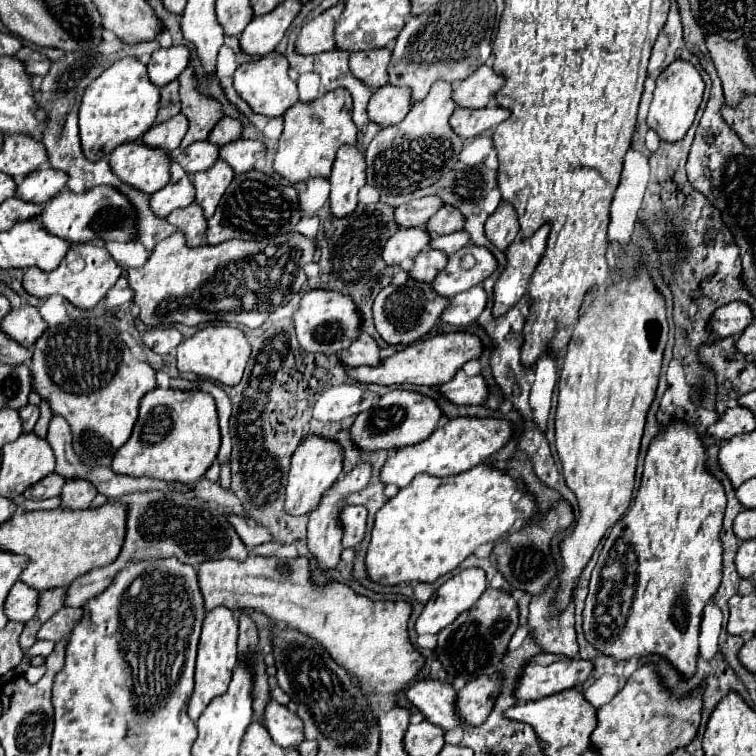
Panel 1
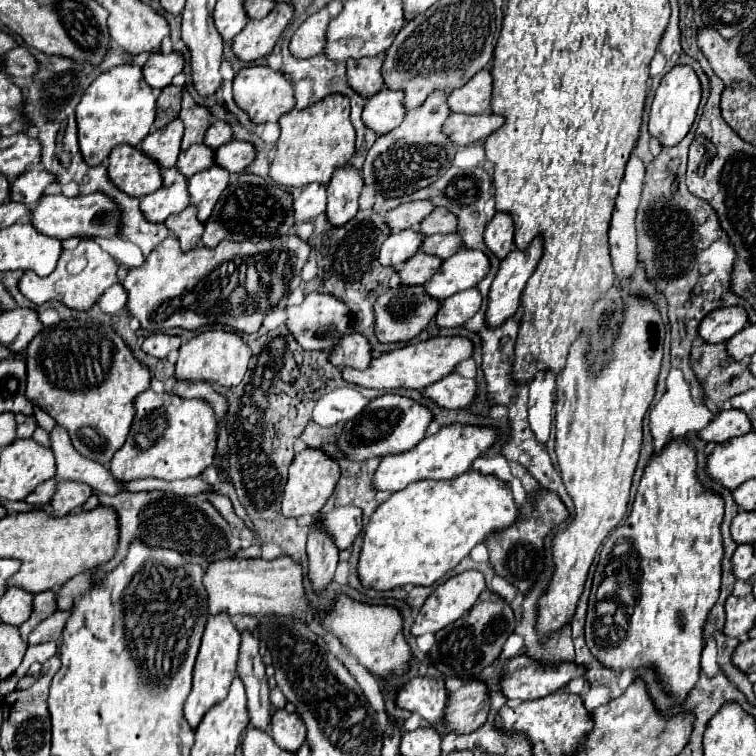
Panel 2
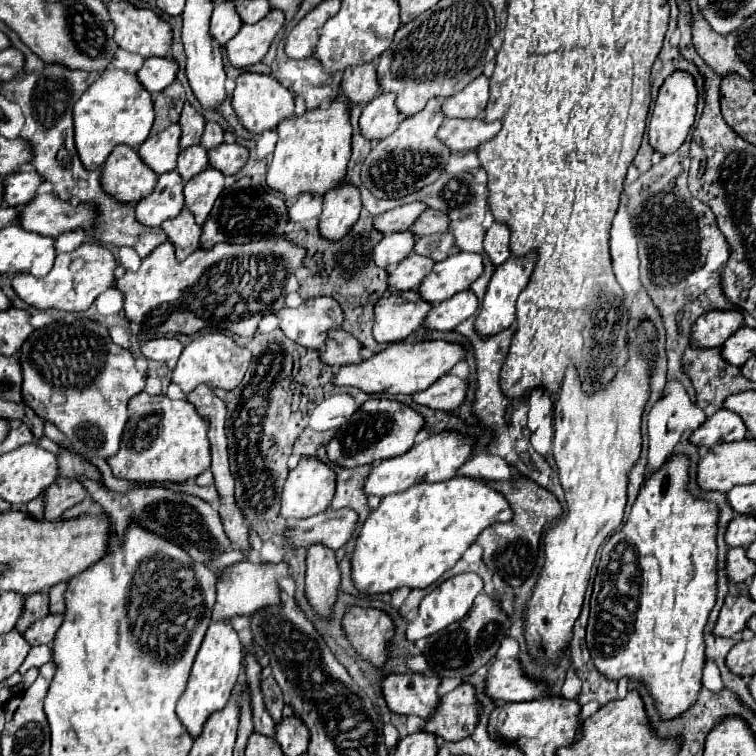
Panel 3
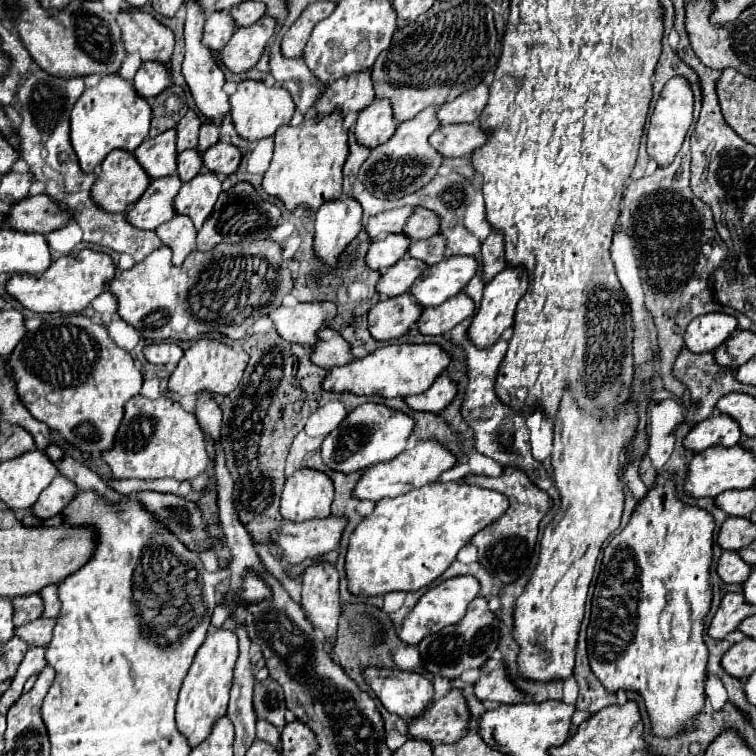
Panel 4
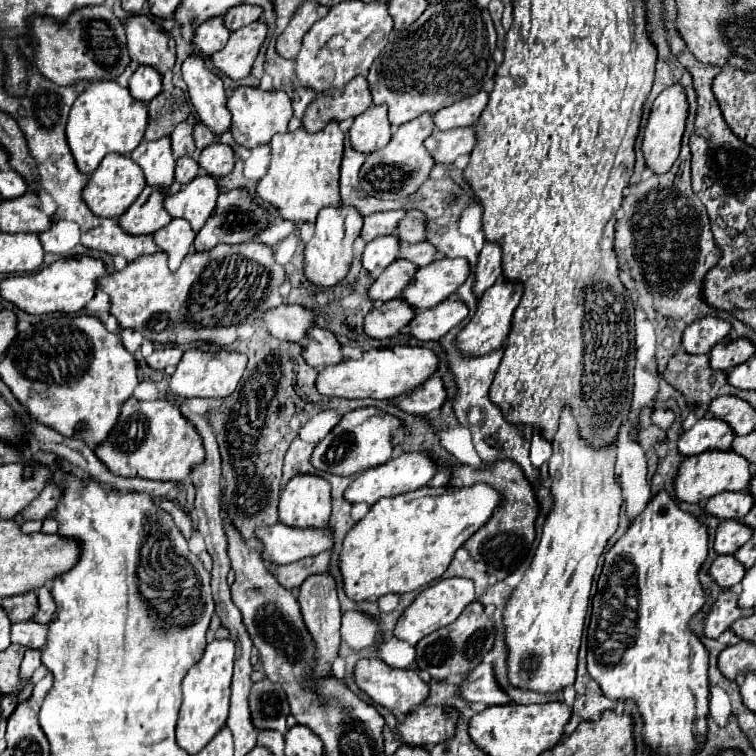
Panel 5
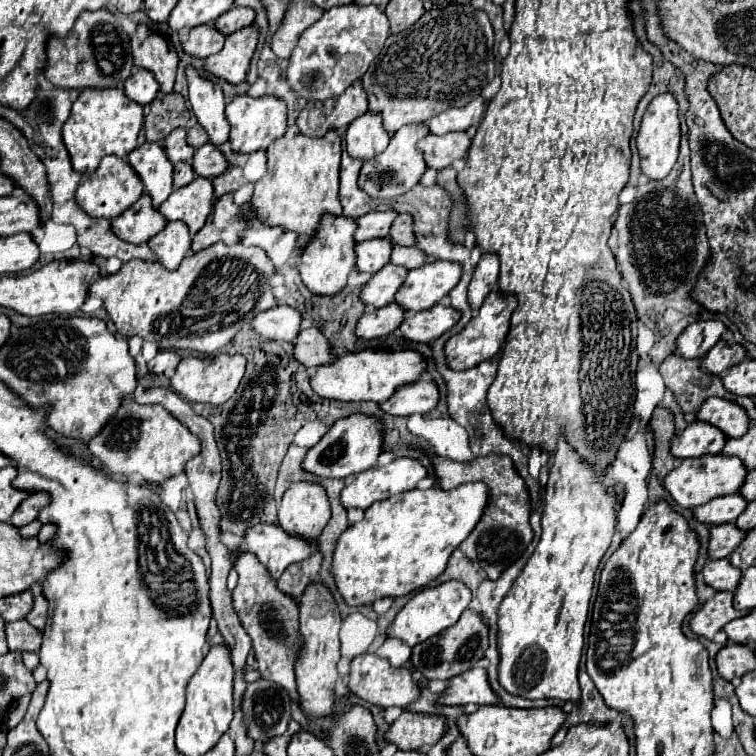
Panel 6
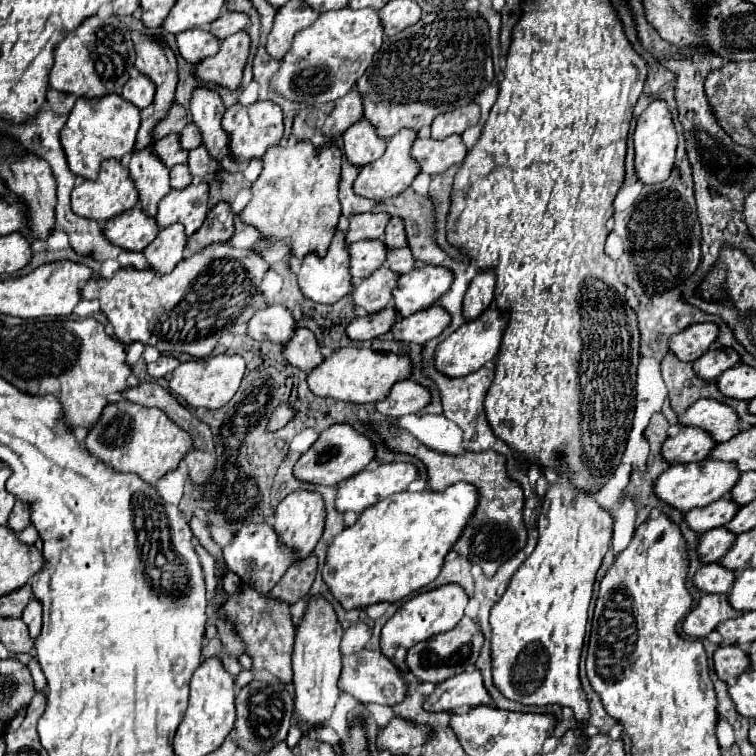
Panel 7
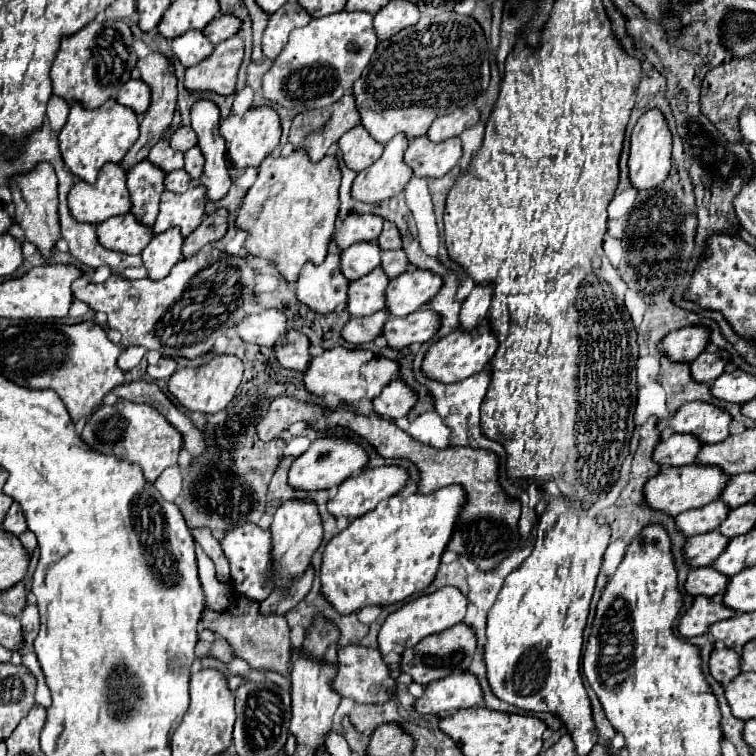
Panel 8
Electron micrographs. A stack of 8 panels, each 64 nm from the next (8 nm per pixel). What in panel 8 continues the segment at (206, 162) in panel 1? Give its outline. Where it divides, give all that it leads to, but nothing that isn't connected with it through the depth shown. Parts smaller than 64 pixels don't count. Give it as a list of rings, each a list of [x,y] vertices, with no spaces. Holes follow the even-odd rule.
[[[174,170],[174,172],[166,174],[164,184],[166,184],[166,190],[182,194],[186,188],[190,188],[190,176],[186,174],[186,170]]]

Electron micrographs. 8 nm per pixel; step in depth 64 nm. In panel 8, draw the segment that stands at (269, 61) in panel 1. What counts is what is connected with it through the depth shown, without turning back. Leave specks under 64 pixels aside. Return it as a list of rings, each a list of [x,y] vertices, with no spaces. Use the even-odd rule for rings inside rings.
[[[270,106],[250,108],[244,112],[244,116],[230,114],[228,118],[220,120],[220,134],[226,138],[226,154],[234,168],[246,168],[246,166],[260,166],[260,162],[280,144],[280,116]]]

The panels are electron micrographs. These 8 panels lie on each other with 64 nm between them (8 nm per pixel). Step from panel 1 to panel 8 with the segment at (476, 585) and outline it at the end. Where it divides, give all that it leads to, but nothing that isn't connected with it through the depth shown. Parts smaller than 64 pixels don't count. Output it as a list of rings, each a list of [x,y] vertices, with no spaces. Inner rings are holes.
[[[446,586],[442,590],[436,590],[432,594],[424,594],[418,596],[410,602],[406,602],[400,610],[392,612],[386,622],[380,628],[378,634],[378,644],[380,644],[380,652],[382,654],[390,654],[390,652],[398,652],[402,654],[406,648],[416,646],[422,638],[442,632],[446,628],[452,628],[454,624],[464,620],[466,614],[466,606],[468,606],[468,598],[454,586]]]

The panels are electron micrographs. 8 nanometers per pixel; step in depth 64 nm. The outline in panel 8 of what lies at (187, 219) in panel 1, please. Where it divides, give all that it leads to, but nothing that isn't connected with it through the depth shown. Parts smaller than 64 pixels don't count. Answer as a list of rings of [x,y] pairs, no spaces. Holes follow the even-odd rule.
[[[170,228],[162,234],[156,234],[150,244],[142,250],[144,266],[148,268],[148,278],[160,280],[170,274],[172,266],[182,258],[182,234],[178,228]]]

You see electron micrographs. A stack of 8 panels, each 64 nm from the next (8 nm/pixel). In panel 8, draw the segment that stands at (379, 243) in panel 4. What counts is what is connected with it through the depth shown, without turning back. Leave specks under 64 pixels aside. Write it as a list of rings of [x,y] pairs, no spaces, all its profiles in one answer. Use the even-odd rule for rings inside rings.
[[[358,242],[342,250],[342,274],[350,282],[370,274],[374,268],[380,266],[380,262],[382,250],[376,242]]]

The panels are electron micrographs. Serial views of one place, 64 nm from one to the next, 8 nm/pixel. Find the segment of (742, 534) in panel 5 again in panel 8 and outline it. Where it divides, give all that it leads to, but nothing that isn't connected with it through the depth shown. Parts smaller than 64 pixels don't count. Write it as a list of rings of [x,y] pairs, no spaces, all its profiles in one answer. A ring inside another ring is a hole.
[[[720,530],[690,536],[686,542],[686,560],[694,566],[710,566],[728,546],[730,538],[726,538]]]

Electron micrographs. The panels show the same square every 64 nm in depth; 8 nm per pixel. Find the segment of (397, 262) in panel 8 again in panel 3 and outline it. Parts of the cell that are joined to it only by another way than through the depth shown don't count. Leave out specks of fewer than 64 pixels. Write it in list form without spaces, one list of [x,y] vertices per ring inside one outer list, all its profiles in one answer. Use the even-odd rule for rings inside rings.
[[[444,232],[444,234],[430,234],[418,238],[414,252],[428,256],[436,262],[442,262],[452,254],[452,248],[454,248],[454,236],[450,232]]]

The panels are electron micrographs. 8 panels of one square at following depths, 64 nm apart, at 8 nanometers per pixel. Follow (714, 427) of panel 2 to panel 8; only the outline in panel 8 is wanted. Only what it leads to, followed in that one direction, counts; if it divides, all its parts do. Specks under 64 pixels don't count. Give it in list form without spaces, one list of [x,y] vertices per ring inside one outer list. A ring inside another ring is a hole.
[[[672,434],[664,438],[654,450],[654,462],[660,466],[684,466],[694,464],[698,460],[698,452],[702,442],[694,438],[694,434]]]

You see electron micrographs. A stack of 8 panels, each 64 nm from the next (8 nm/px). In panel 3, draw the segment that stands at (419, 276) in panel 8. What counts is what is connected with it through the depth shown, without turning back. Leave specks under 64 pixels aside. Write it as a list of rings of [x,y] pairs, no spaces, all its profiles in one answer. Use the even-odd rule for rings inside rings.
[[[456,252],[432,268],[432,272],[420,284],[418,292],[430,304],[438,304],[456,292],[468,290],[470,284],[482,274],[482,270],[484,262],[480,254]]]

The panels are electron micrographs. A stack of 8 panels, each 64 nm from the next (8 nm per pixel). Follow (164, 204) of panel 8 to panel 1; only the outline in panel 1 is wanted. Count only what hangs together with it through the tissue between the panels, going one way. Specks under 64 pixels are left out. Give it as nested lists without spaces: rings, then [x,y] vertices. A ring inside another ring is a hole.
[[[218,160],[210,170],[204,170],[202,174],[192,176],[192,184],[196,188],[196,204],[204,208],[206,218],[214,214],[232,178],[234,178],[234,170],[224,160]]]

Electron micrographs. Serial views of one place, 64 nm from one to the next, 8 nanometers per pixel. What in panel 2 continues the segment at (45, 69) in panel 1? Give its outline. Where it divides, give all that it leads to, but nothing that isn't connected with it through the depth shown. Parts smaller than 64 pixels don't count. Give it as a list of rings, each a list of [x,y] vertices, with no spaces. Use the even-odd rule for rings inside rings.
[[[14,48],[4,54],[6,72],[14,78],[32,78],[38,72],[38,60],[26,48]]]

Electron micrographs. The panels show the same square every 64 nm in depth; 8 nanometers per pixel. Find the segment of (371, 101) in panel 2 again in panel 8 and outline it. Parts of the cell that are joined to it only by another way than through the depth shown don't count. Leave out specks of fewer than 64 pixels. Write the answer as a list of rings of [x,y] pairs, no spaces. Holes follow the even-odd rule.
[[[362,124],[348,130],[338,140],[338,146],[340,146],[346,166],[352,168],[354,172],[368,168],[374,160],[378,160],[382,156],[382,150],[384,150],[384,146],[380,142],[376,142],[374,138],[370,138],[370,134],[366,134]]]

